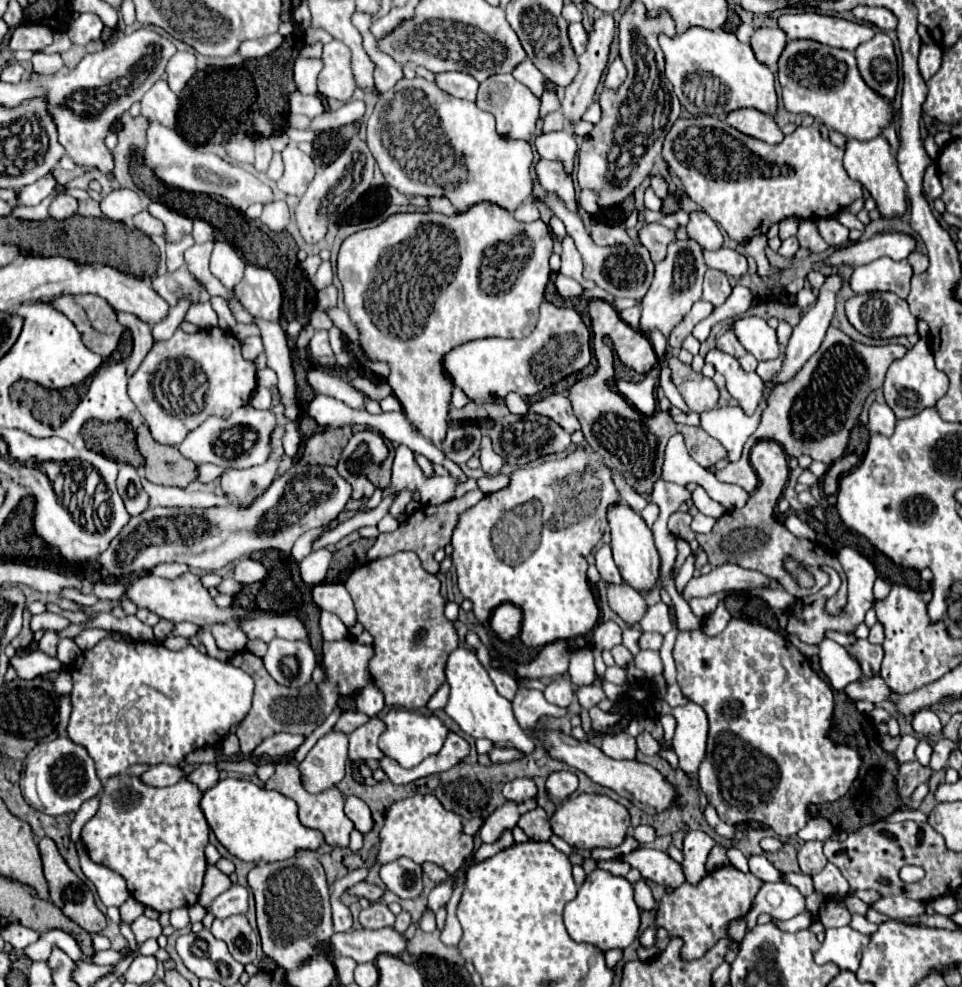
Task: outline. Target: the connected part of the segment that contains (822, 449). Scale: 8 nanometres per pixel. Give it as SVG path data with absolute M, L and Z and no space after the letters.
M828 327L820 349L812 355L804 369L792 381L772 391L770 405L766 407L758 429L746 441L742 457L734 463L728 463L728 467L716 473L716 477L724 483L740 485L748 493L752 493L757 488L759 479L750 465L750 447L758 439L770 439L780 443L790 457L800 457L802 453L806 453L814 461L832 465L844 455L850 429L858 421L866 397L882 387L890 363L902 359L904 355L906 347L902 345L868 347L852 341L840 329Z

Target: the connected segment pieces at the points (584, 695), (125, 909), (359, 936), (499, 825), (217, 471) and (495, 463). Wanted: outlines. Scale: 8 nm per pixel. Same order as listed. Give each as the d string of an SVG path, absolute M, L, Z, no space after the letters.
M590 685L590 687L580 687L578 689L578 699L580 699L580 705L584 709L590 709L601 700L606 699L606 695L604 695L602 685Z
M132 897L120 905L120 919L126 923L132 923L142 913L144 913L144 905L136 903L136 899L132 899Z
M384 927L378 931L346 931L332 935L332 949L336 955L352 957L356 963L376 961L378 955L400 955L406 951L406 937L394 927Z
M528 799L524 803L512 803L512 801L506 801L502 807L498 807L484 823L484 827L480 829L480 839L482 843L494 843L504 829L508 827L516 827L518 819L530 811L530 809L536 809L538 803L536 799Z
M200 465L198 471L200 471L200 477L198 477L198 479L200 479L202 483L210 483L210 481L214 481L216 477L222 475L222 469L216 467L216 465Z
M484 433L482 437L482 447L480 447L480 461L482 461L482 471L486 475L496 475L500 471L500 467L504 465L504 459L500 455L496 455L496 451L492 449L492 439L488 439L488 433Z

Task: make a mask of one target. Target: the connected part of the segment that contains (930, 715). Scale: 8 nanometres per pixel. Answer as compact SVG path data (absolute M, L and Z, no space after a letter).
M932 709L918 711L912 719L912 727L914 727L916 735L924 735L924 737L940 737L942 735L942 723Z

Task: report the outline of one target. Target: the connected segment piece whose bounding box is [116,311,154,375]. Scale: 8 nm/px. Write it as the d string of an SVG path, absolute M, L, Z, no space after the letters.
M116 311L116 319L120 325L124 325L126 329L130 329L132 337L134 337L134 349L130 355L130 367L128 373L132 375L140 361L146 357L146 353L152 349L154 339L152 339L152 327L148 323L144 323L142 319L136 319L136 315L128 315L128 313L118 313Z

